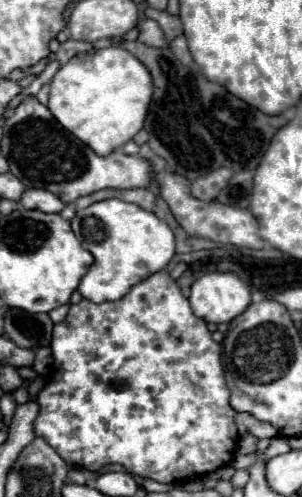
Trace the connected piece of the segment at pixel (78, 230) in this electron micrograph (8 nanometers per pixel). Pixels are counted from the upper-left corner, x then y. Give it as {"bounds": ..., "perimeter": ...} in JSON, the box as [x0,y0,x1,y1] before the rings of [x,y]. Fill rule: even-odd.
{"bounds":[72,198,174,302],"perimeter":[[[118,198],[96,202],[88,208],[76,208],[72,220],[76,238],[94,256],[92,268],[80,280],[78,292],[92,302],[120,300],[134,284],[160,272],[174,256],[174,234],[168,224],[154,212]]]}

